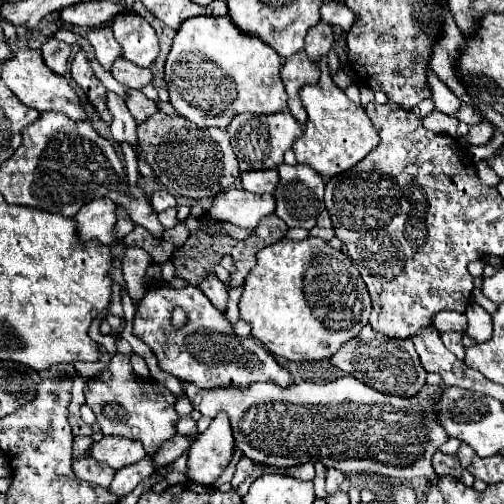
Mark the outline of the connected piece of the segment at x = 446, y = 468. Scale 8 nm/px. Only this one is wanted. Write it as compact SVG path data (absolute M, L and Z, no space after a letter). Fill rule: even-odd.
M437 451L432 458L432 464L439 476L460 477L462 475L462 467L460 467L456 457L448 457L448 455L442 455L442 453Z

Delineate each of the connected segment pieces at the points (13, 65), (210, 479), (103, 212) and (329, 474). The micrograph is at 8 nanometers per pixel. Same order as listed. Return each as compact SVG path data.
M22 49L22 51L14 53L12 59L8 59L6 65L4 65L2 79L24 105L28 105L32 109L38 109L40 113L42 111L52 111L52 113L62 113L62 115L70 117L72 121L88 121L88 113L84 111L76 89L64 77L52 73L46 67L46 63L42 61L38 51Z
M226 413L212 419L210 427L198 433L188 451L188 477L194 483L212 485L232 459L234 439Z
M102 197L86 203L78 215L78 235L82 241L90 239L100 239L106 245L118 243L116 241L116 221L118 221L118 205L114 201Z
M326 469L326 491L330 495L334 495L334 493L340 491L340 483L342 481L344 481L342 471L338 471L338 469Z

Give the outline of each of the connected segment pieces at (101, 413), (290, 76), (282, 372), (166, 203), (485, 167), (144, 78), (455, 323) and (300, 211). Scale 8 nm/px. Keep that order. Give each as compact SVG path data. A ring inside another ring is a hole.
M116 353L106 369L94 375L84 387L86 405L94 411L98 427L104 435L120 435L136 439L144 445L148 455L154 455L158 447L176 433L176 423L180 415L174 409L176 397L164 385L148 385L146 379L138 377L130 365L130 359L122 353Z
M304 51L296 53L294 57L288 57L282 65L282 71L280 71L280 77L282 77L282 83L286 87L286 93L288 93L288 109L290 113L300 121L300 123L306 123L308 115L306 115L306 109L302 107L302 101L298 97L298 91L308 85L308 83L316 83L320 79L320 69L316 63L312 63Z
M152 285L146 289L142 303L136 309L134 335L144 337L160 363L160 369L172 373L180 381L190 381L202 389L214 387L246 387L258 381L268 381L280 387L286 387L292 381L292 375L276 363L270 351L266 351L254 337L238 337L224 313L214 309L210 299L198 287L170 289L164 285ZM176 307L182 307L188 313L188 325L174 329L170 325L170 315Z
M154 191L150 195L150 203L152 203L156 213L160 213L160 211L164 211L168 207L176 207L176 199L170 193L166 193L166 191Z
M478 161L476 163L476 173L478 173L478 177L482 179L482 183L486 183L486 185L490 185L490 187L494 187L494 185L498 185L498 181L500 181L500 177L496 175L496 171L488 165L488 161Z
M120 57L114 65L112 65L112 75L116 81L120 81L122 85L130 87L130 89L142 89L144 85L148 85L152 81L152 71L138 67L130 61L126 61L124 57Z
M442 311L434 315L434 327L444 333L444 331L466 331L466 317L464 315L456 315L452 311Z
M278 165L280 173L280 183L274 191L276 197L276 215L286 221L288 227L302 227L302 229L312 229L316 225L318 213L322 213L324 207L324 179L306 165Z

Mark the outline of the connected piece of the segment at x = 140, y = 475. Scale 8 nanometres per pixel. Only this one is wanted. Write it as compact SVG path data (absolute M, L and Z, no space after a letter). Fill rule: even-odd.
M146 457L134 465L128 465L124 469L118 469L116 471L116 477L112 481L112 485L108 487L110 493L114 493L118 499L126 497L140 481L148 479L150 475L154 473L154 467L152 467L152 459Z

